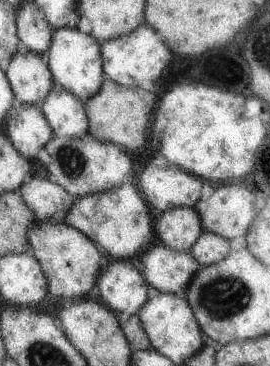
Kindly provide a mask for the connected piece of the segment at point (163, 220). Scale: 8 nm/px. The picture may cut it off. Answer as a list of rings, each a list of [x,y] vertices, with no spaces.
[[[175,207],[156,214],[154,231],[165,247],[187,252],[203,233],[200,217],[191,207]]]

